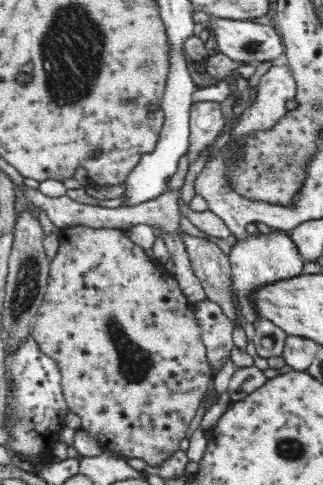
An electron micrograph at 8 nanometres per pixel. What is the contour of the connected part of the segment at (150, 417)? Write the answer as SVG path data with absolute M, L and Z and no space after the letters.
M71 226L59 231L60 246L54 260L50 262L48 284L43 302L39 305L35 318L36 325L31 336L39 349L53 358L61 371L61 388L69 410L81 417L81 428L98 440L104 451L112 451L127 459L139 458L149 467L159 467L180 450L181 439L186 438L187 428L197 414L197 408L206 395L212 372L207 361L206 346L201 338L201 329L194 315L194 307L179 288L175 277L163 266L155 265L147 252L129 240L123 229L90 228Z

